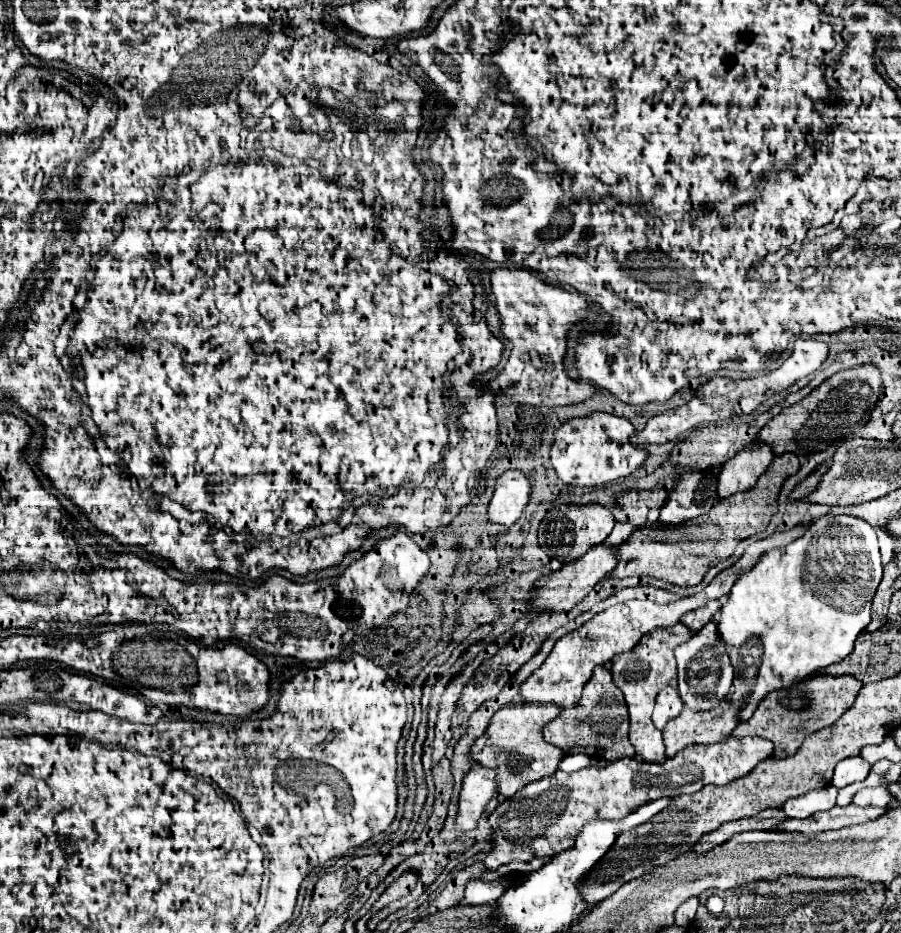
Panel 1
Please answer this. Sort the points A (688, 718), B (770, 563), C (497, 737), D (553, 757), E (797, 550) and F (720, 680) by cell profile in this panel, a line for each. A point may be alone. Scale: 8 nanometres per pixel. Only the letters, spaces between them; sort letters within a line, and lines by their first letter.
A
B E
C D
F

